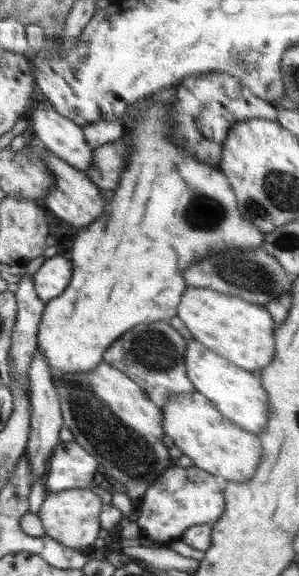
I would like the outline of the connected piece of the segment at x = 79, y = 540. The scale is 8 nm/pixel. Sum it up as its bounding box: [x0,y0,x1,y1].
[38,488,102,549]

